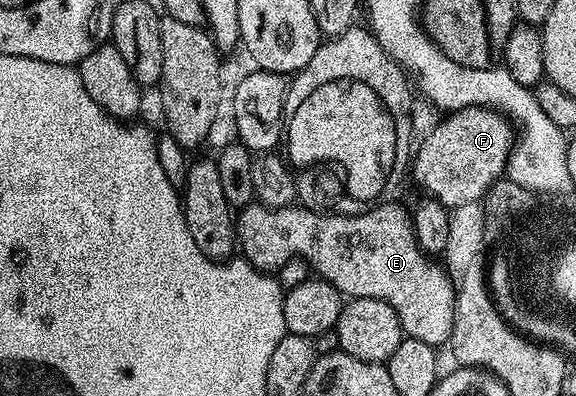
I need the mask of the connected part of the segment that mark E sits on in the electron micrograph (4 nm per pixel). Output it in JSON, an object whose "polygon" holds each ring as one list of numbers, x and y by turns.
{"polygon":[[253,201,239,212,236,224,236,238,238,240,239,250,242,252,243,258,247,259,257,271,261,273,275,272,283,263,291,259,303,259,309,268,319,278,324,279,330,285,334,285,339,289,341,295,348,299,377,299,378,301,386,301,386,305,390,305,390,309,394,309,394,313,398,313,398,321,400,322,401,332,409,339,417,339,418,341,426,341,426,345,439,348,441,345,447,344,452,326,454,325,454,309,456,308,456,292,457,288,451,276,439,262,435,263,435,258,429,257,416,239,416,230,412,228,411,214,406,210,403,211,396,203,384,203,381,207,369,206,360,215,326,215,319,211,310,211,303,205,293,205,291,207,265,207,259,201]]}

